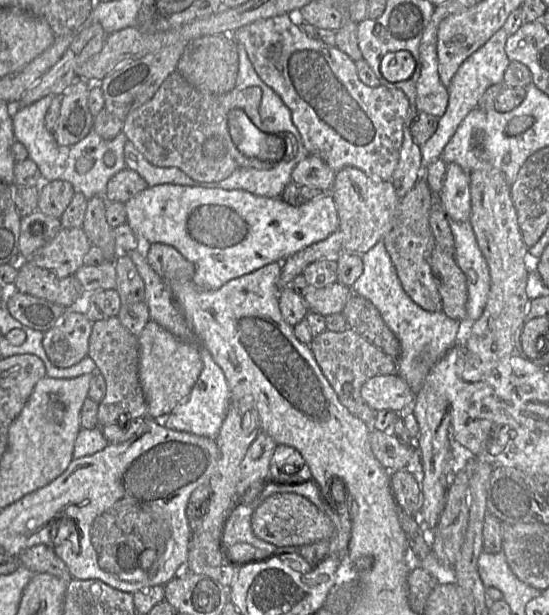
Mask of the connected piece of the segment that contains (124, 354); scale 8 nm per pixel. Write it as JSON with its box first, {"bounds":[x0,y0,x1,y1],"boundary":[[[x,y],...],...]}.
{"bounds":[88,317,148,428],"boundary":[[[117,317],[92,324],[88,356],[97,366],[106,383],[106,393],[98,407],[100,428],[137,417],[148,418],[148,407],[139,382],[139,342]]]}

